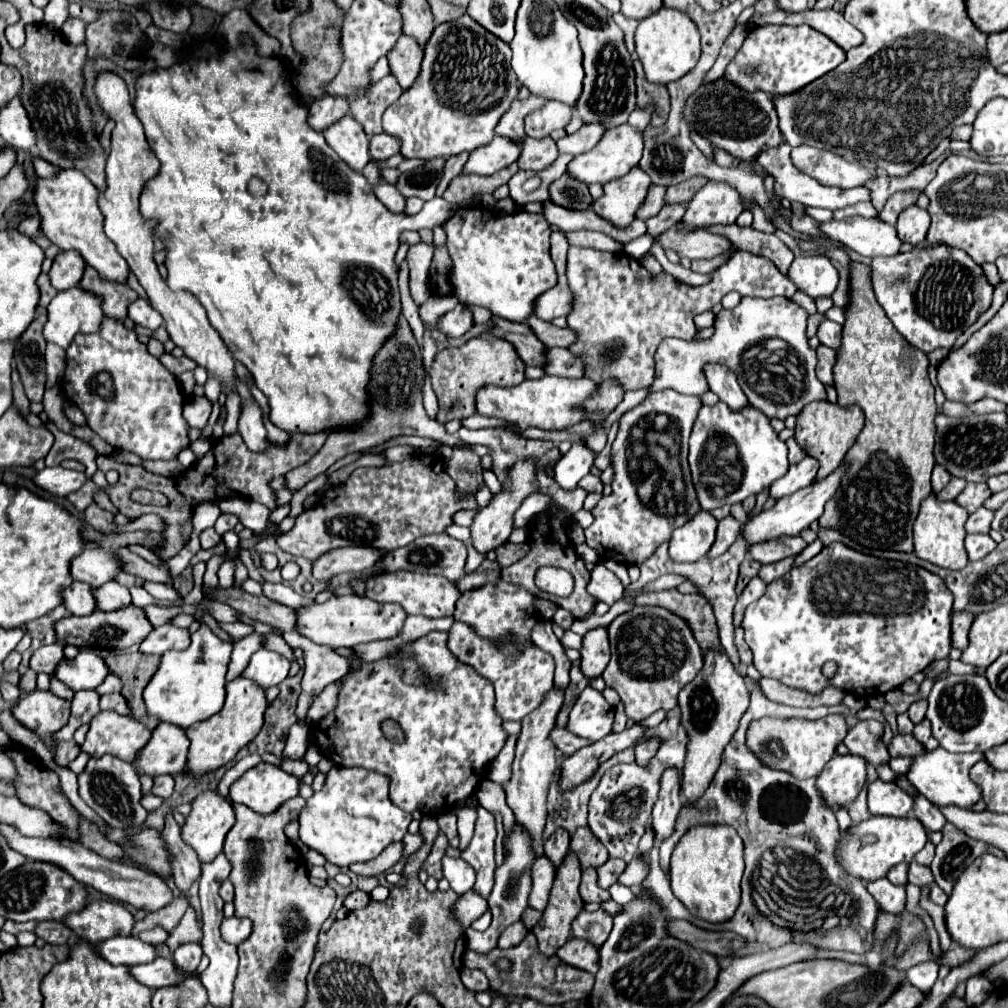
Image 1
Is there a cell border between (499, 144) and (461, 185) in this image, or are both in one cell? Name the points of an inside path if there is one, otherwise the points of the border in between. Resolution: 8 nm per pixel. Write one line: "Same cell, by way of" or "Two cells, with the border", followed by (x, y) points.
Two cells, with the border (462, 174), (468, 175), (474, 173), (477, 175), (492, 175), (502, 170), (503, 168), (506, 168), (506, 166), (509, 166), (510, 164), (517, 162)

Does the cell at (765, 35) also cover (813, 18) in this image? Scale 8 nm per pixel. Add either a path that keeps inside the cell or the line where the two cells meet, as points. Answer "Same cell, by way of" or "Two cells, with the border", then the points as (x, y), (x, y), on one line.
Two cells, with the border (750, 28), (766, 24), (808, 25), (810, 28), (821, 32), (830, 40), (833, 40), (840, 48), (846, 51)

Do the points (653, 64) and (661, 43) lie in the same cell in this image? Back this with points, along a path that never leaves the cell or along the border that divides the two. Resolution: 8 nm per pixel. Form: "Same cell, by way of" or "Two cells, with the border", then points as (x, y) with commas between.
Same cell, by way of (667, 56)

